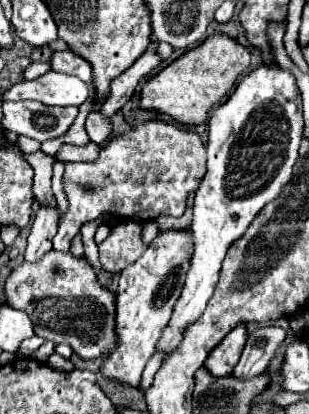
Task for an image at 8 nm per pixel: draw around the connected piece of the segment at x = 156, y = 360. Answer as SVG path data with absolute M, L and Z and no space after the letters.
M155 351L155 353L152 355L145 369L143 370L141 382L139 384L140 391L145 391L147 388L149 388L149 386L151 386L154 376L162 364L163 358L164 355L158 351Z

